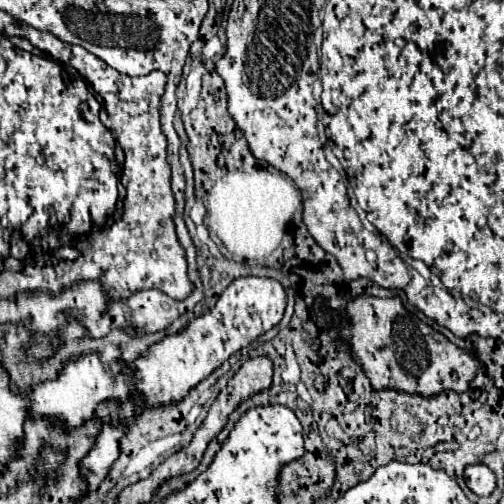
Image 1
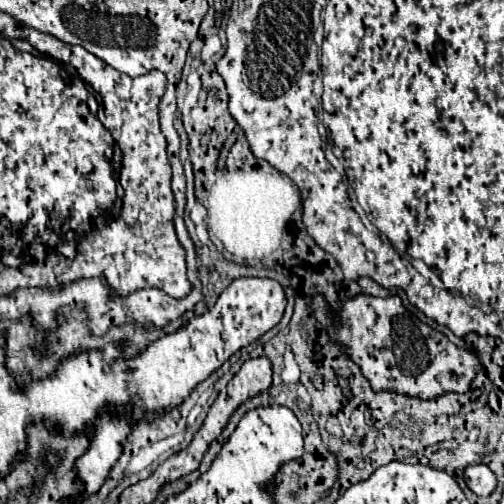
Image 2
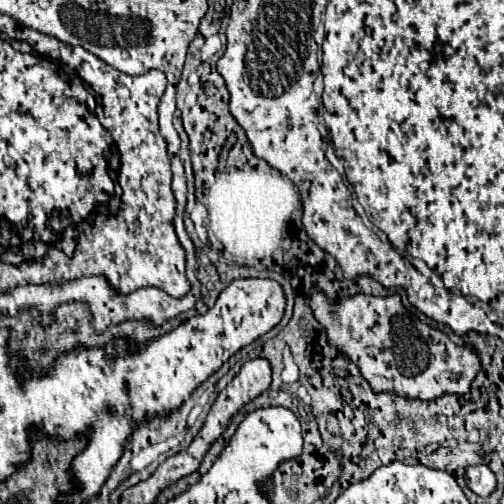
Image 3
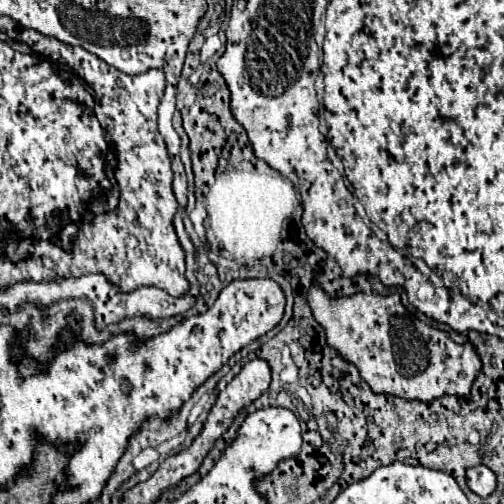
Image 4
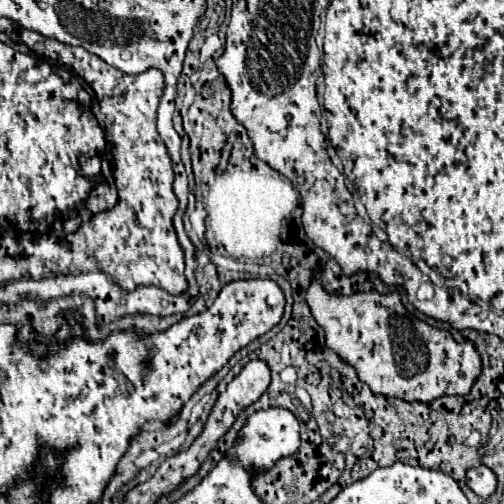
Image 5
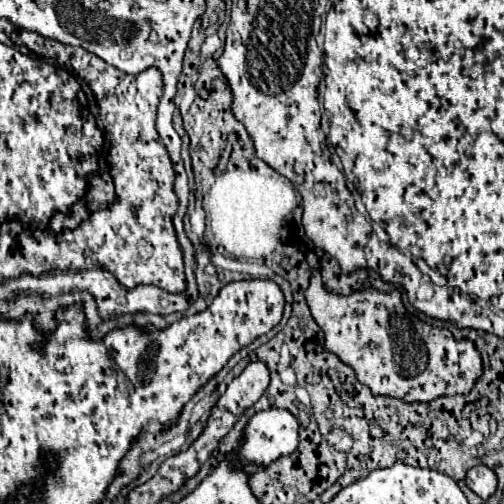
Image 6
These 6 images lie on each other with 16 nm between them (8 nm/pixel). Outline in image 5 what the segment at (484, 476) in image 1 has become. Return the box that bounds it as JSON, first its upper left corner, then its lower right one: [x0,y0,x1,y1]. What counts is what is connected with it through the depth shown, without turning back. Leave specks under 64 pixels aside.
[466,464,496,498]

